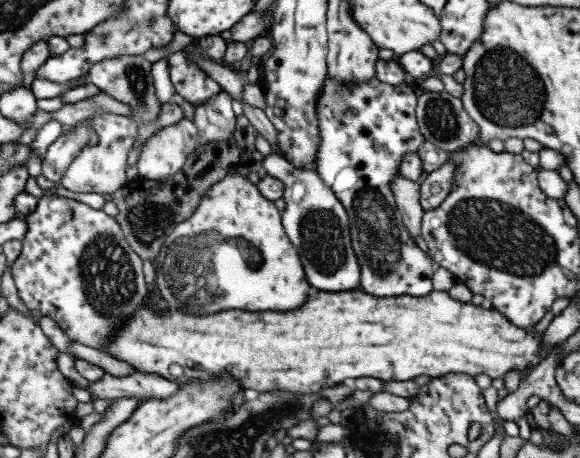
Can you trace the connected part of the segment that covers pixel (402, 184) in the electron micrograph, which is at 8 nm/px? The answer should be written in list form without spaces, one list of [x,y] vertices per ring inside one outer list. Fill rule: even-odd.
[[[398,173],[392,178],[392,193],[398,211],[402,214],[408,234],[415,239],[422,233],[421,223],[424,209],[420,204],[420,184]]]

